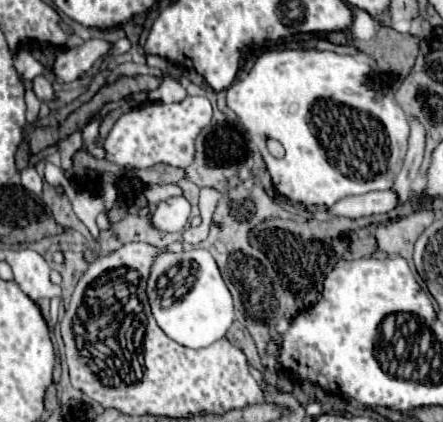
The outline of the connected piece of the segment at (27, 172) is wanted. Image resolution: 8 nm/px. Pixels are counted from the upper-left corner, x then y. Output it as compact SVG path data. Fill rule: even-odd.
M26 167L24 171L20 171L20 179L22 179L22 187L40 195L42 193L42 176L38 175L36 167Z

